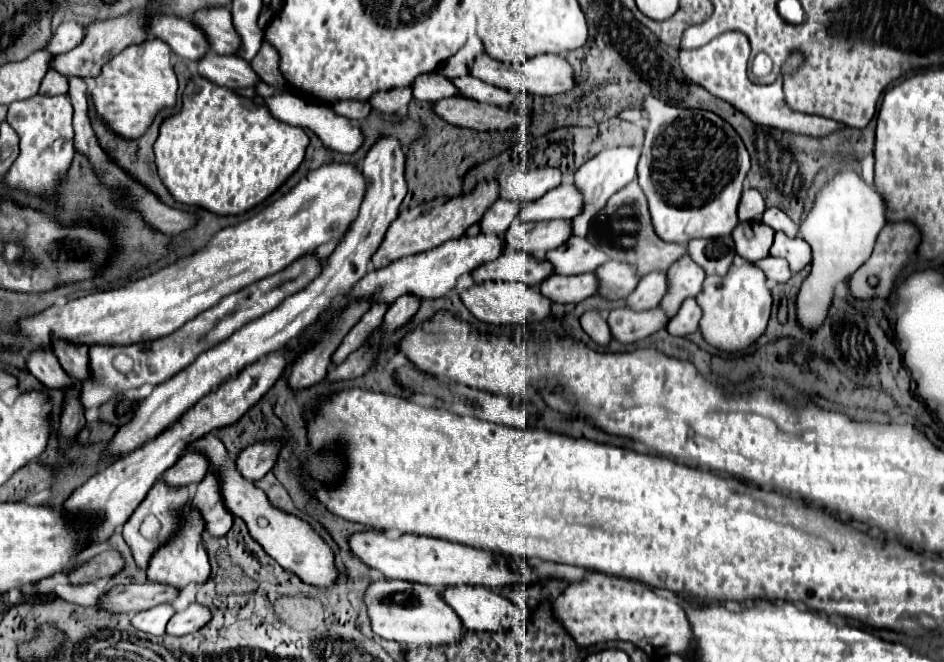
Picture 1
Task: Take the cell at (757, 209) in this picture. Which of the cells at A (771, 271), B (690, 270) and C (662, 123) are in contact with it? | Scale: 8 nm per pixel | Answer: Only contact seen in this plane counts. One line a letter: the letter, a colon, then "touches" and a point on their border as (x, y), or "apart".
A: apart
B: apart
C: touches (739, 203)

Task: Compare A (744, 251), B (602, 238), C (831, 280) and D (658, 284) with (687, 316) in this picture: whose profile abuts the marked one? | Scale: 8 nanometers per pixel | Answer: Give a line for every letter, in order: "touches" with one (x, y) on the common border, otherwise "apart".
A: apart
B: apart
C: apart
D: apart

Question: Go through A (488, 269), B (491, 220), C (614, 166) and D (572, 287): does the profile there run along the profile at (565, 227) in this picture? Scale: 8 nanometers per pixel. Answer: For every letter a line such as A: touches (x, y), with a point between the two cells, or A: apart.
A: touches (525, 251)
B: touches (510, 225)
C: touches (571, 228)
D: apart

